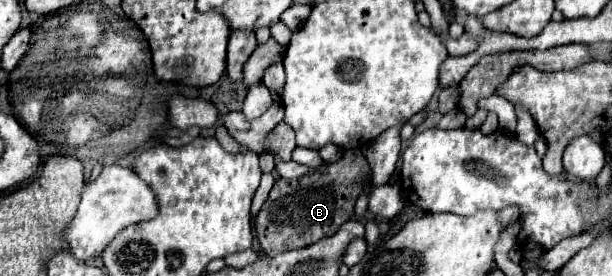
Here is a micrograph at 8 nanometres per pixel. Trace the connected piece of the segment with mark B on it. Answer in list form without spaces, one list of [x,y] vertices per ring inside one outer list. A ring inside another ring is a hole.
[[[347,151],[337,163],[323,163],[321,167],[309,171],[307,175],[299,179],[277,179],[273,185],[269,199],[263,203],[257,219],[255,219],[255,235],[261,243],[261,249],[265,255],[279,255],[287,249],[299,249],[307,247],[311,243],[317,243],[323,237],[333,235],[345,221],[351,219],[353,207],[357,197],[363,193],[363,187],[371,185],[371,165],[365,157],[359,157],[355,151]]]

